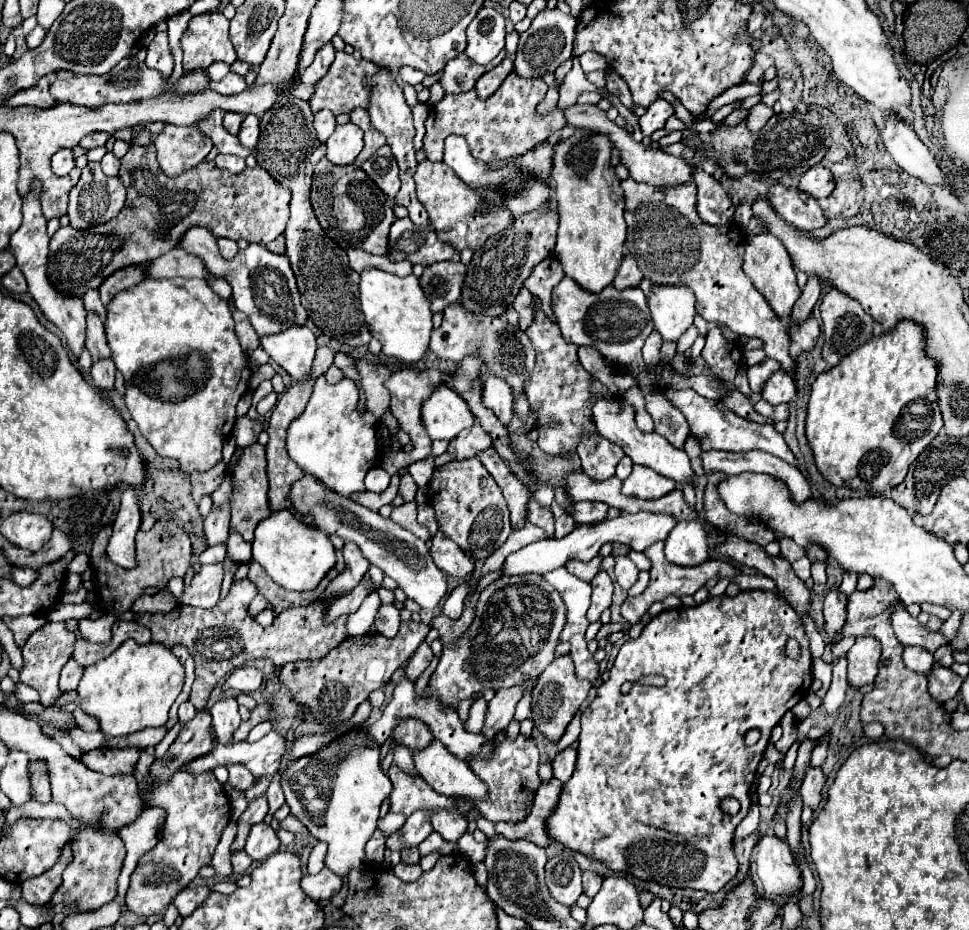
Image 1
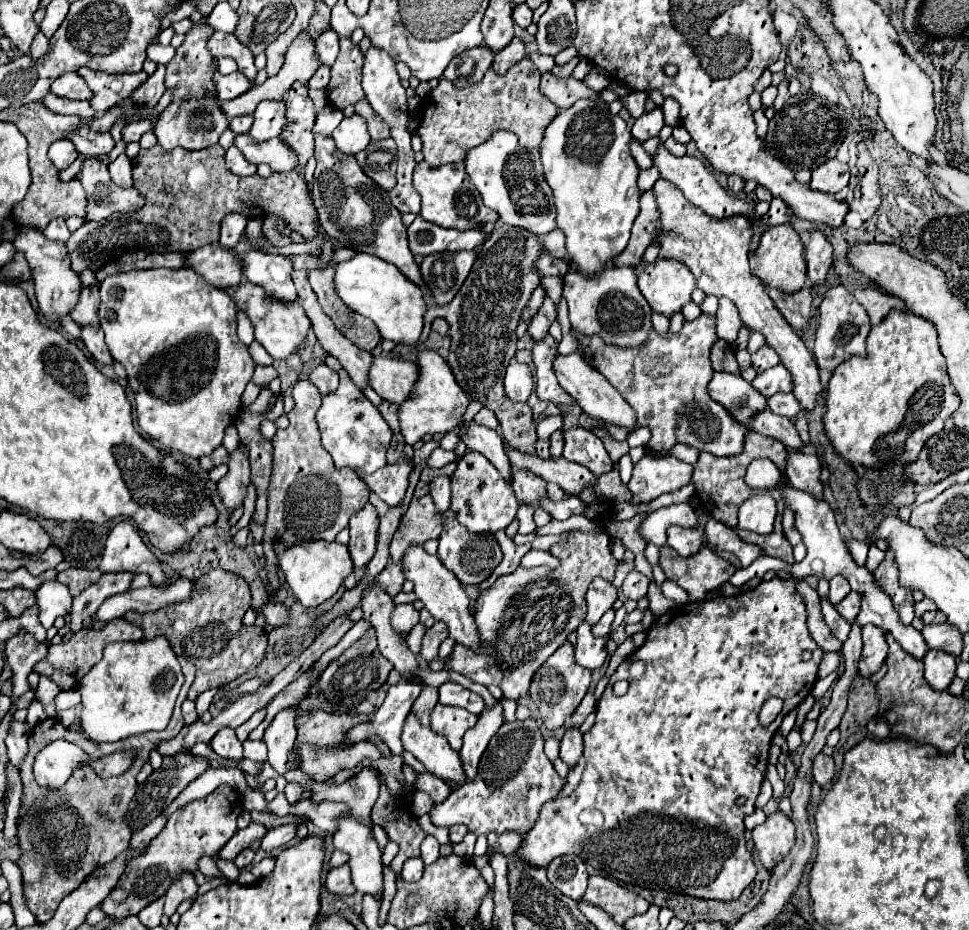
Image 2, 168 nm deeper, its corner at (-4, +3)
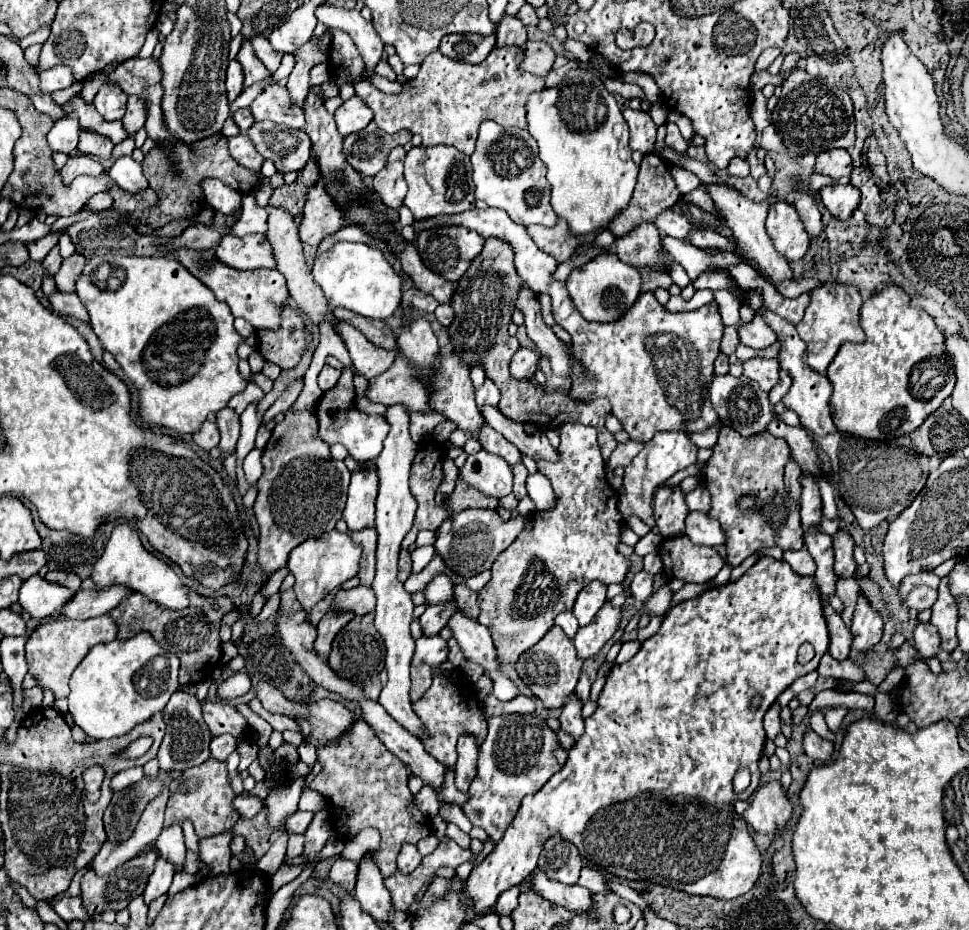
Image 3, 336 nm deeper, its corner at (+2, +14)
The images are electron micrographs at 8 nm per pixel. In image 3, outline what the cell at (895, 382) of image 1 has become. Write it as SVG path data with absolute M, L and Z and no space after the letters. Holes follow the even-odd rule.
M885 286L873 298L863 302L861 328L865 330L867 340L863 344L845 342L827 368L827 376L833 384L833 422L839 432L867 440L893 440L907 436L917 430L953 392L953 360L945 356L943 334L923 308L913 308L909 304L909 296L899 286Z

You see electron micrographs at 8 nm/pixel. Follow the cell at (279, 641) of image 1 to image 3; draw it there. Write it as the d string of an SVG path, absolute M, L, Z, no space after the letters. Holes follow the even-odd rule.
M187 590L187 596L189 596L189 606L185 610L169 610L141 594L135 594L135 596L129 596L125 602L121 602L119 606L115 606L115 610L109 612L109 616L119 626L117 638L133 638L135 634L147 630L153 634L153 638L161 644L161 648L165 652L173 652L179 656L179 660L181 660L179 684L181 686L197 684L201 680L211 678L211 674L219 666L219 660L223 654L221 638L219 638L221 618L235 610L235 604L229 596L207 598L193 590Z

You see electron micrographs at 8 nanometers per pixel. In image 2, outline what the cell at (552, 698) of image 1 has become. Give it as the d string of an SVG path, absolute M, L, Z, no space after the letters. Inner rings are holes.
M569 641L563 643L547 659L547 665L541 665L539 667L539 673L535 673L535 677L531 681L529 695L537 703L539 713L543 717L547 729L553 731L553 729L563 727L563 723L571 717L571 713L575 711L575 707L581 703L583 695L587 693L589 683L591 683L591 671L589 669L583 669L581 665L575 663L575 659L573 659L573 645Z

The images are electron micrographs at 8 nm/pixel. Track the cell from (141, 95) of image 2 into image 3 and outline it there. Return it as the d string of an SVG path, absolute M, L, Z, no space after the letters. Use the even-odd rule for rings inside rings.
M129 96L127 110L123 116L123 126L129 132L129 136L133 136L145 124L145 114L145 100L141 96Z

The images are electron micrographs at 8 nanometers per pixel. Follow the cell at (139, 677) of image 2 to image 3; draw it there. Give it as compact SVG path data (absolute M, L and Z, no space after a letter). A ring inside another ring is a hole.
M141 632L129 640L95 644L69 680L69 714L95 740L121 736L165 708L171 694L179 688L177 670L179 658L165 654L149 632Z

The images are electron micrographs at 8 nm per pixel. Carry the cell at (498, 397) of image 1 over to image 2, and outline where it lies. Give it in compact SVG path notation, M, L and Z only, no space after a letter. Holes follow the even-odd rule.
M511 363L505 373L505 393L517 403L525 403L533 391L533 375L529 365Z

